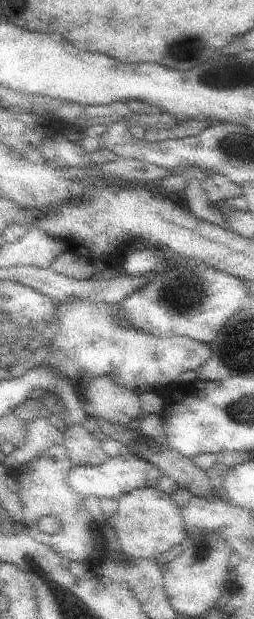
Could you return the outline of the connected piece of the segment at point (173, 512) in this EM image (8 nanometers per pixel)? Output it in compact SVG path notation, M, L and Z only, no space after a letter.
M157 487L134 489L119 498L116 514L110 519L123 552L137 559L165 559L170 548L184 545L189 538L181 508L168 493Z

